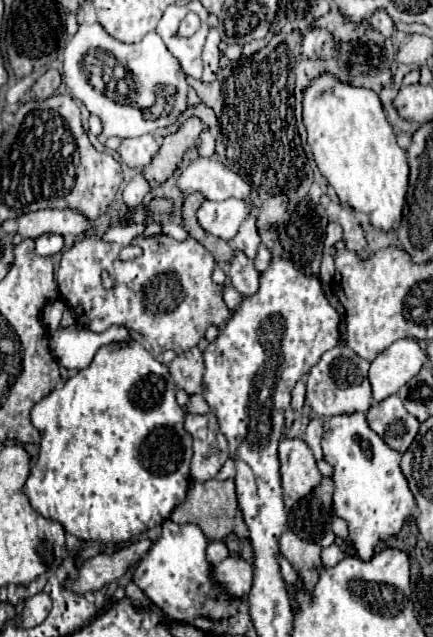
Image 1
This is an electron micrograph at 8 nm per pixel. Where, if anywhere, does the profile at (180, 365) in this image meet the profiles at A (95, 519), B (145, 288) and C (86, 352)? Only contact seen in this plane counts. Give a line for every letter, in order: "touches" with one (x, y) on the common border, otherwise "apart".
A: touches (172, 377)
B: touches (187, 350)
C: apart

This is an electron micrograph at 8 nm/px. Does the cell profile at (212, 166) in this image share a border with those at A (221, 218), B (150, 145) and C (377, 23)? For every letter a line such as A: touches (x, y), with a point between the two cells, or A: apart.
A: touches (224, 199)
B: apart
C: apart

